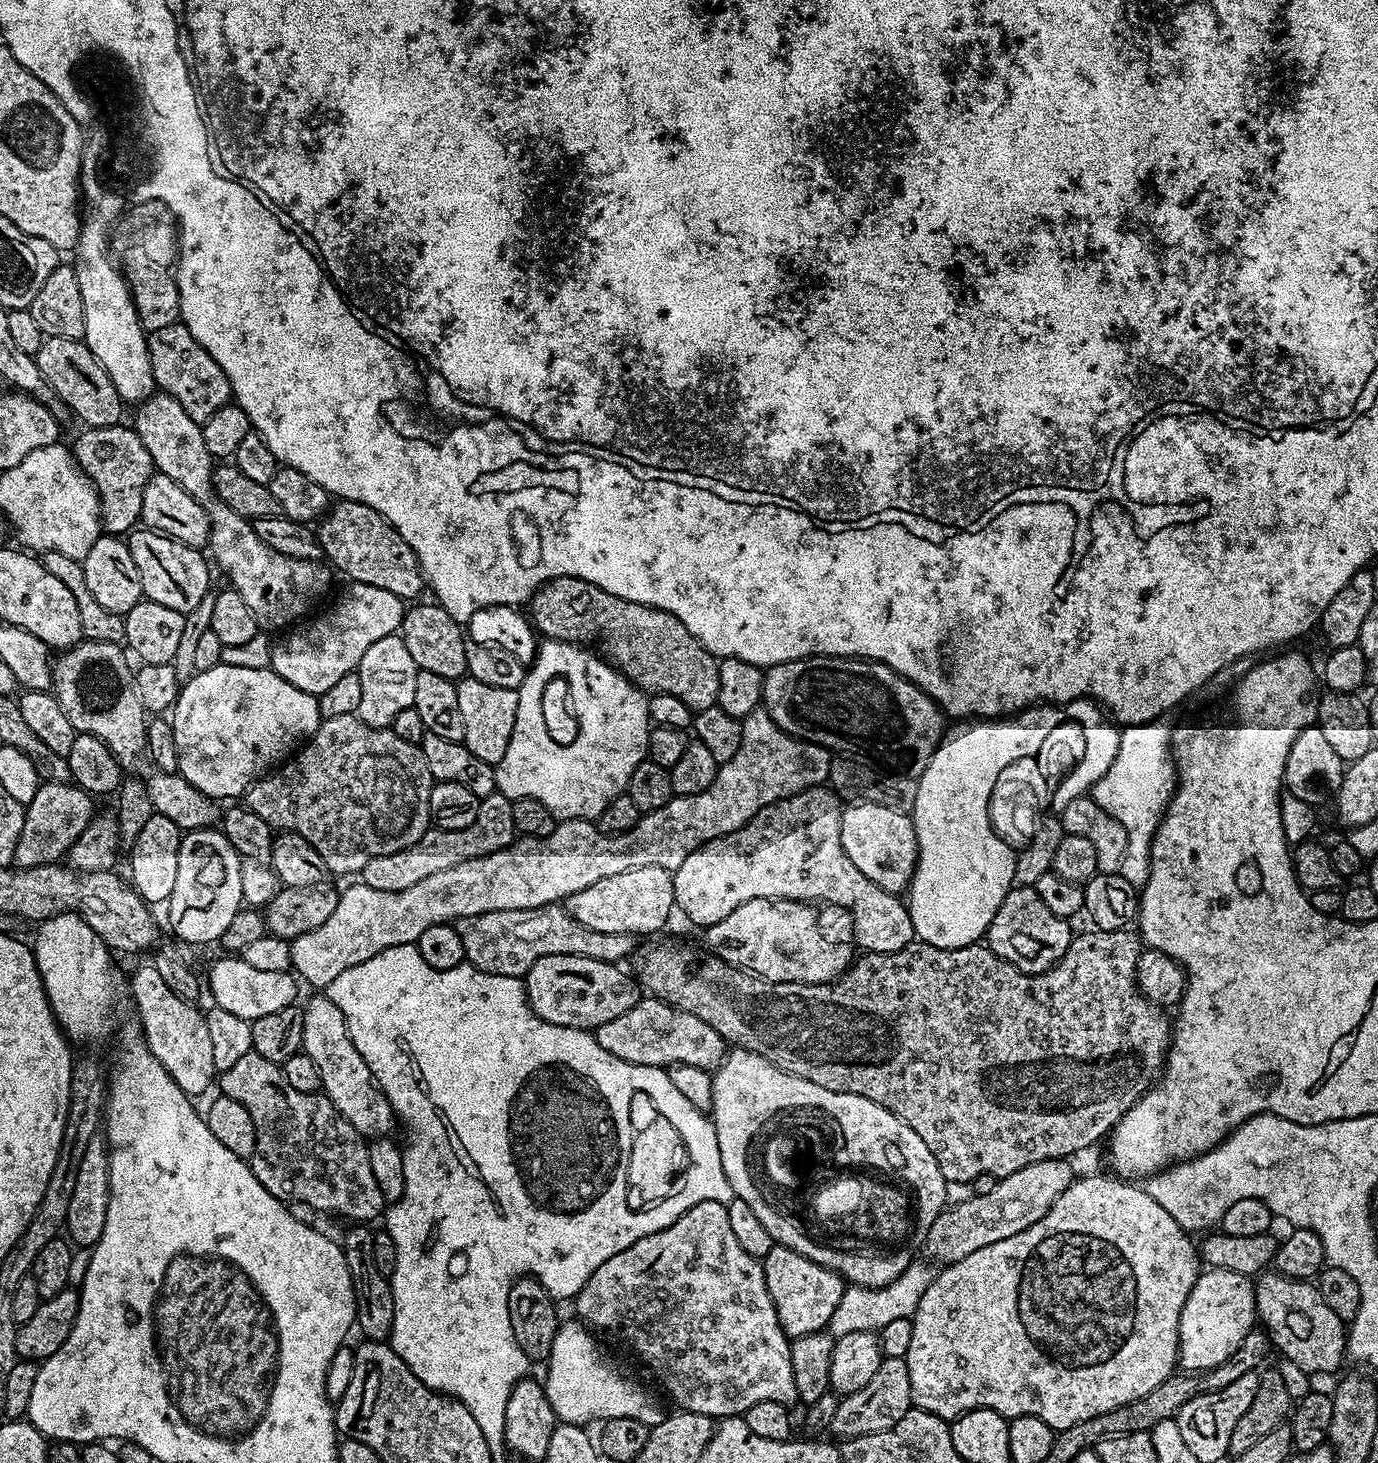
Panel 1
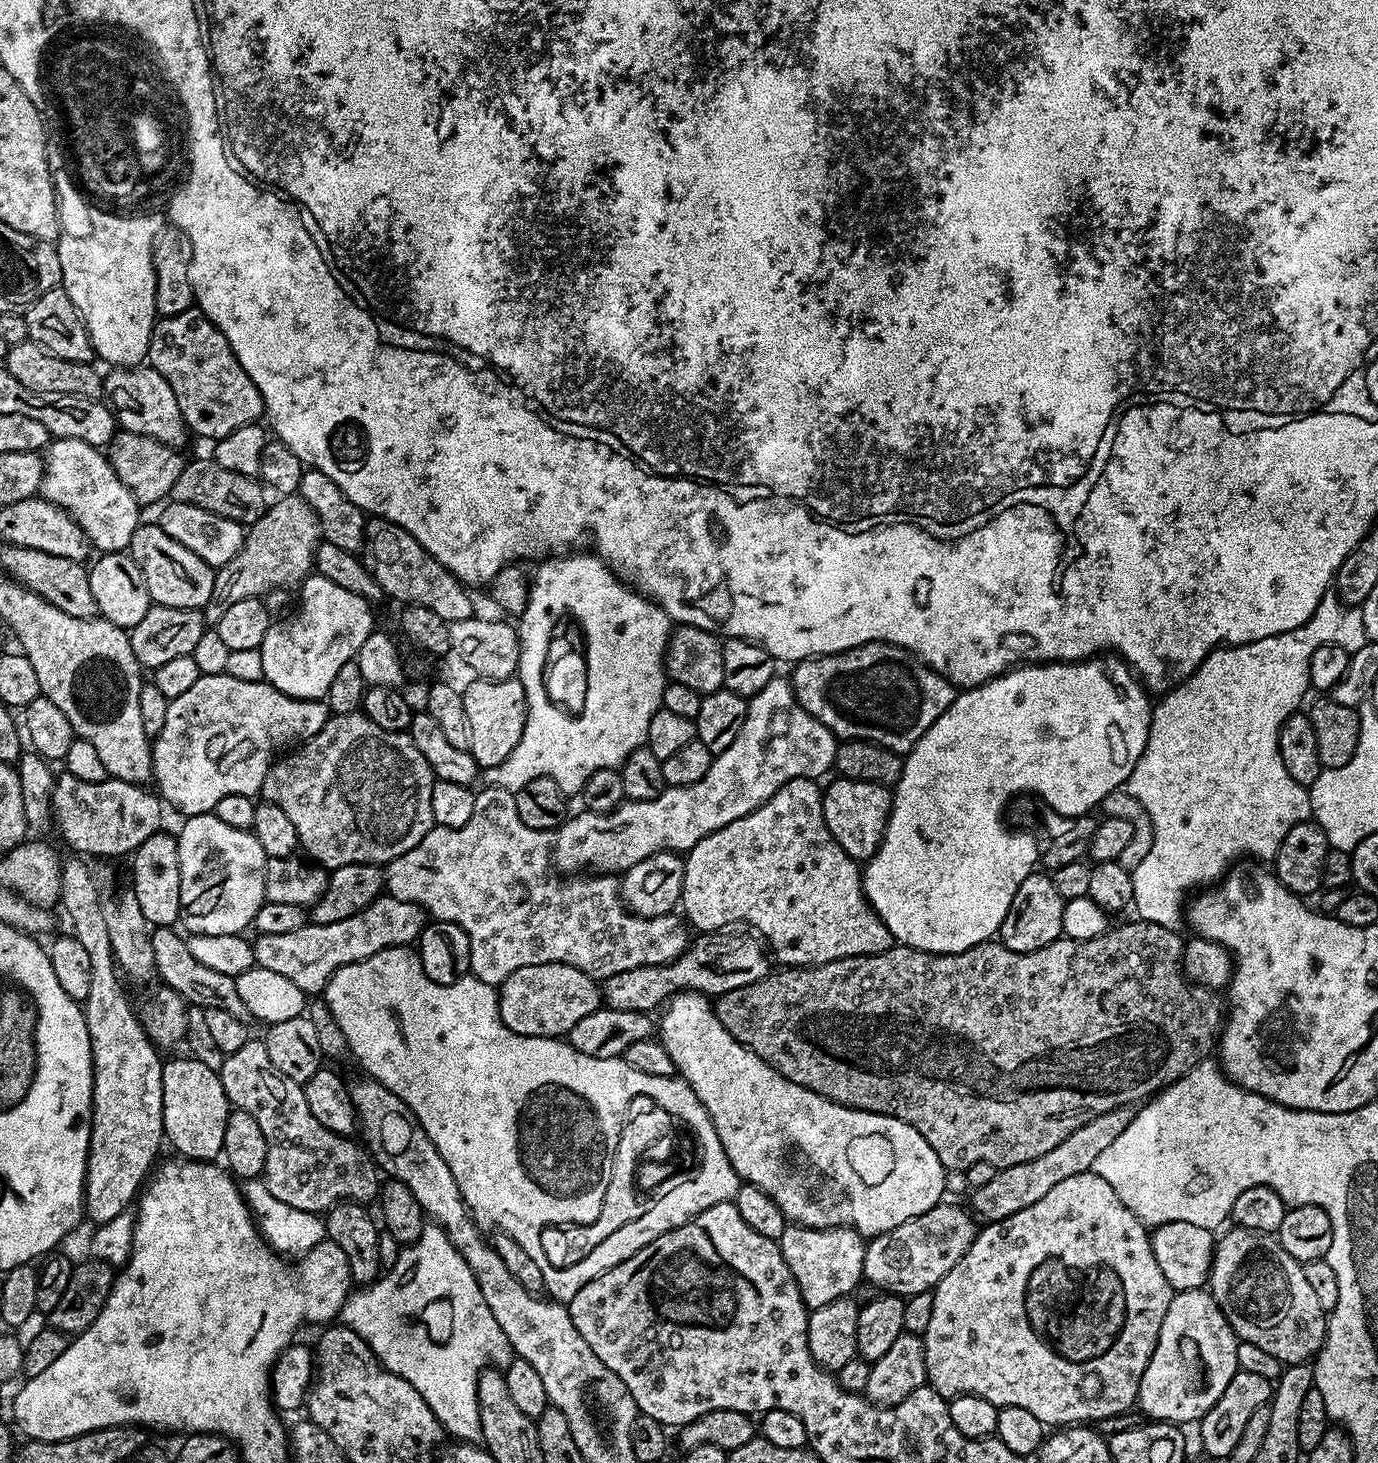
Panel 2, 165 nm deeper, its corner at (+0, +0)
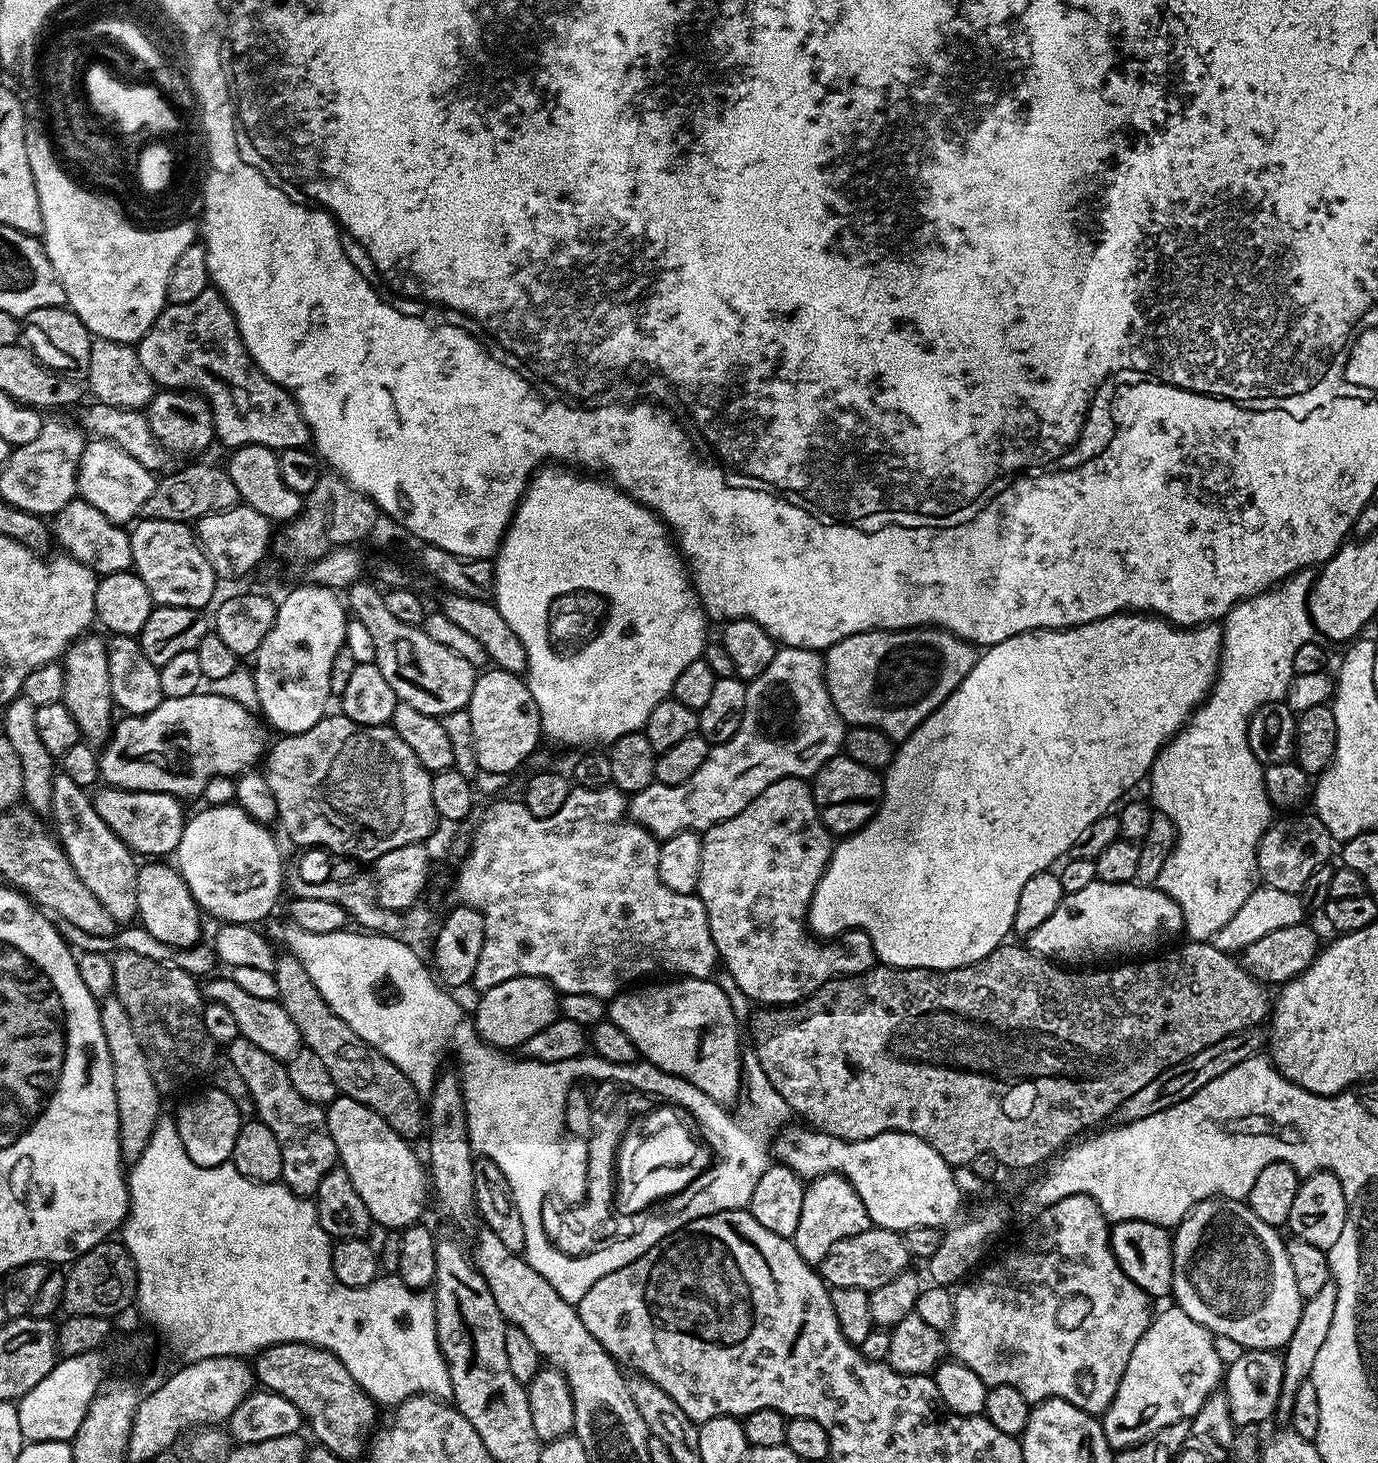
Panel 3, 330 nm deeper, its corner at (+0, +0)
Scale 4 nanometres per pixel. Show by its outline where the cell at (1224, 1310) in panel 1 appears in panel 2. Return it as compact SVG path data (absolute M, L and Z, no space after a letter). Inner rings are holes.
M1195 1288L1175 1293L1166 1310L1166 1318L1162 1318L1154 1354L1142 1374L1136 1395L1138 1408L1152 1422L1185 1426L1191 1420L1192 1423L1200 1421L1210 1406L1222 1398L1222 1390L1230 1386L1230 1378L1238 1371L1237 1343L1236 1333L1211 1291Z

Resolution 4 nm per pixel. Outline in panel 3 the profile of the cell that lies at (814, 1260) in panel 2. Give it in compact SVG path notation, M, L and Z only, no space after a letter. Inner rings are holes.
M829 1174L815 1177L805 1187L798 1230L790 1239L800 1257L807 1264L816 1266L826 1258L836 1242L842 1242L842 1238L850 1238L854 1234L862 1234L870 1227L873 1227L873 1223L866 1214L866 1206L862 1206L862 1198L858 1198L858 1190L854 1190L852 1183L844 1176Z

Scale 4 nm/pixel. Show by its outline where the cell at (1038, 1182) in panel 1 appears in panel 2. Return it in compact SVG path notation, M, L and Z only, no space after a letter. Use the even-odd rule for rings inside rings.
M941 1202L926 1210L926 1214L902 1222L902 1226L894 1226L894 1230L886 1234L871 1237L864 1250L864 1280L881 1293L901 1298L931 1292L943 1276L954 1270L976 1237L977 1221L973 1213L964 1208Z

